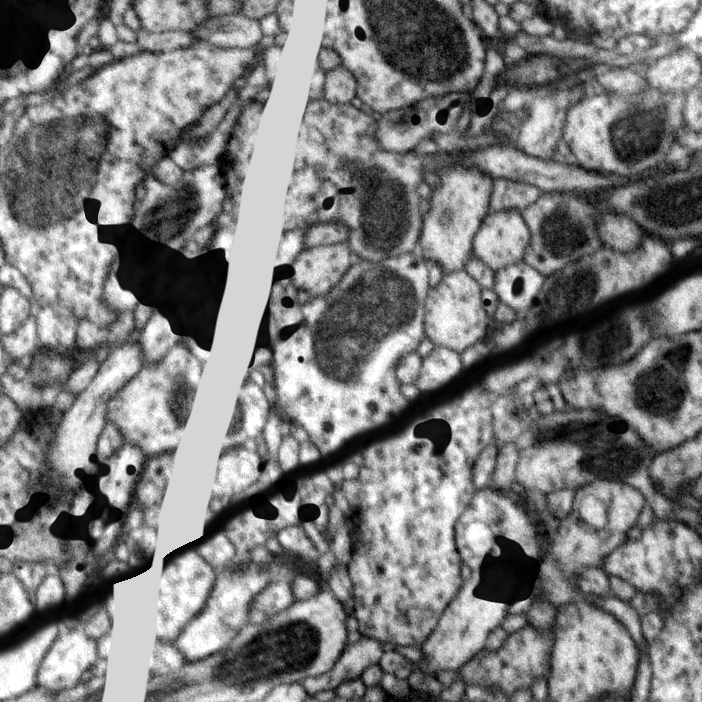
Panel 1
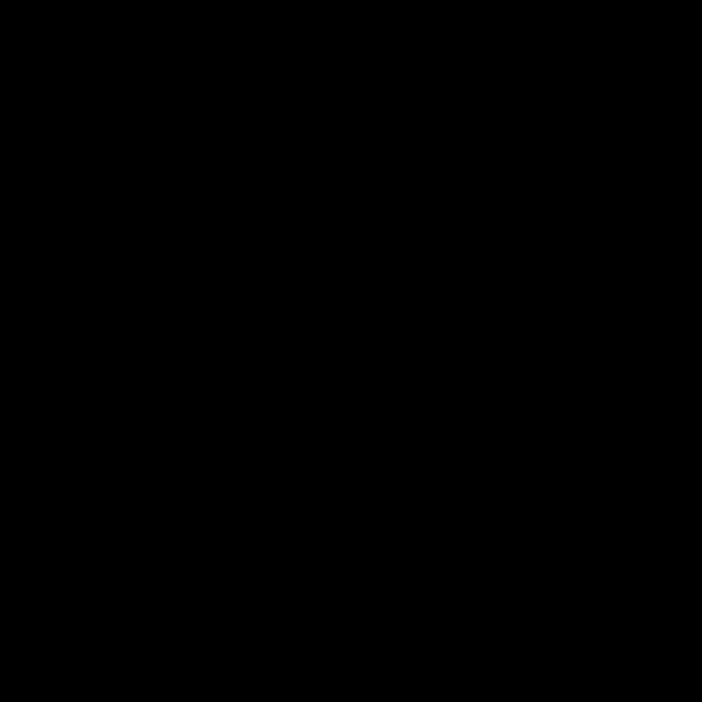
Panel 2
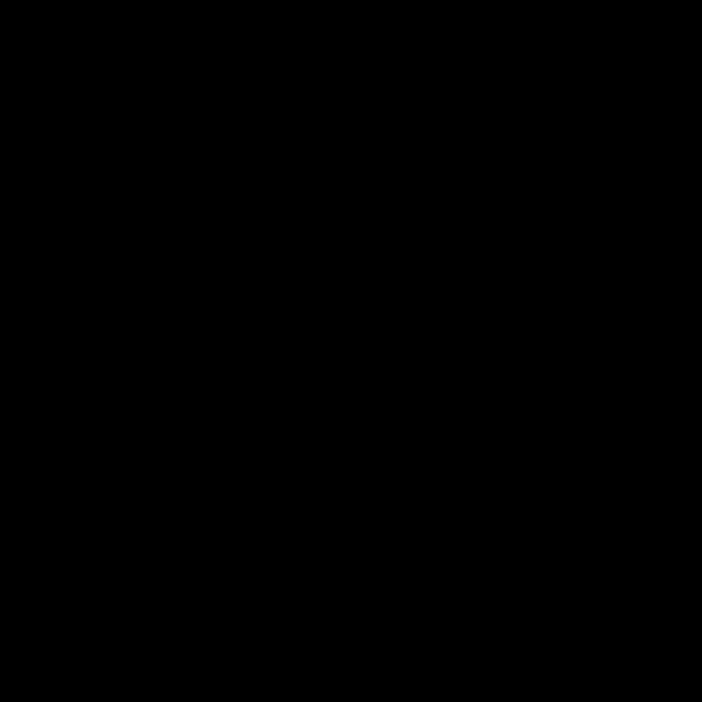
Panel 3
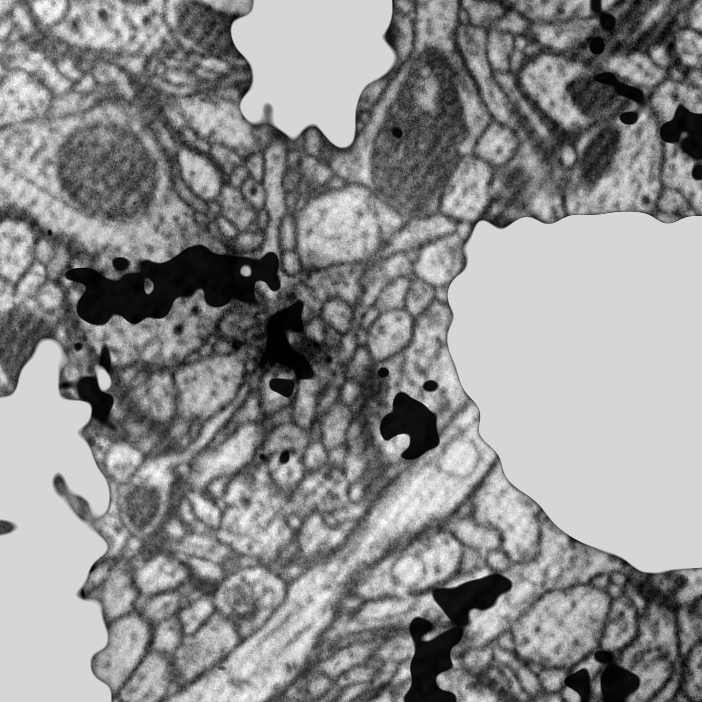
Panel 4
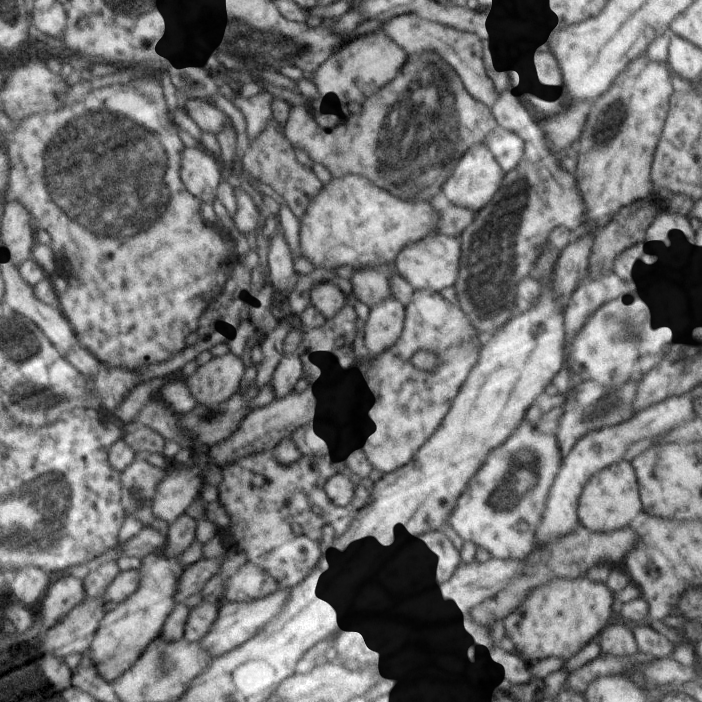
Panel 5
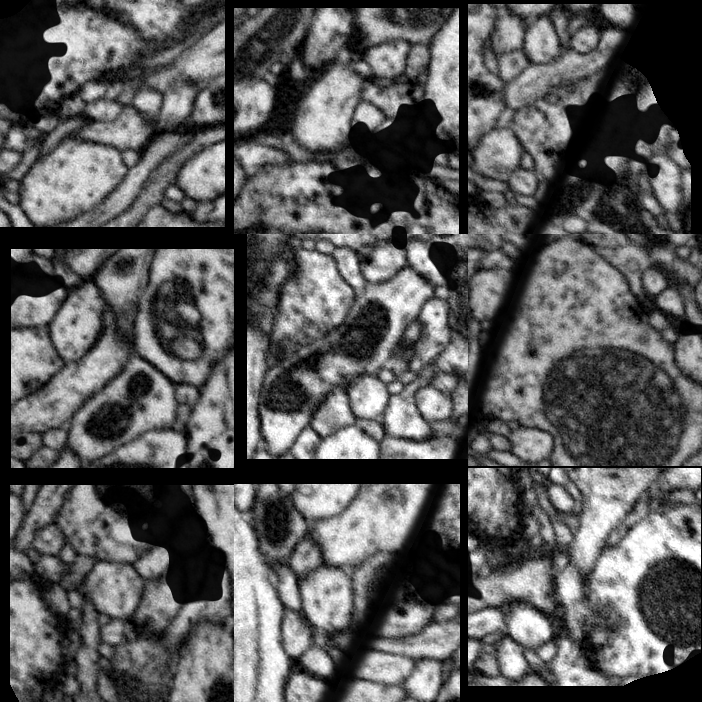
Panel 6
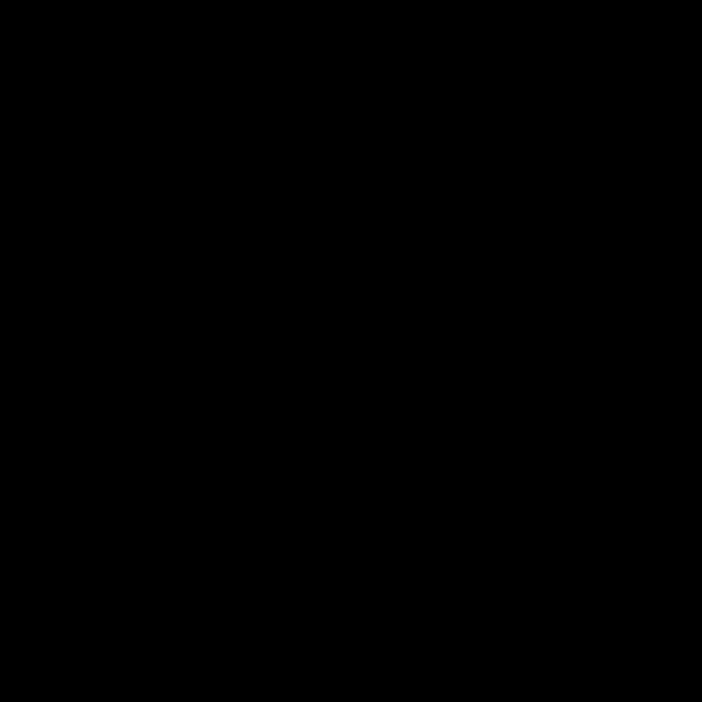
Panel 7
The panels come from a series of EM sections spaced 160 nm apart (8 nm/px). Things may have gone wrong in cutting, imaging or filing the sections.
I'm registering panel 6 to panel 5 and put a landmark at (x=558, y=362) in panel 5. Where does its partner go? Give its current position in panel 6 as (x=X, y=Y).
(x=184, y=437)

